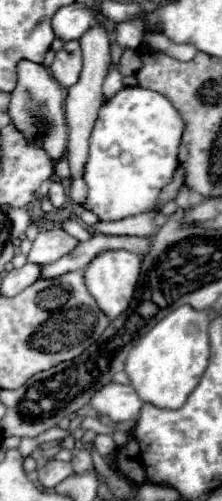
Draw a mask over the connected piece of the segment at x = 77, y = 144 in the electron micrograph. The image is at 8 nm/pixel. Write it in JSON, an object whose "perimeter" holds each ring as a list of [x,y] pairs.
{"perimeter":[[[98,19],[82,37],[80,37],[80,47],[82,47],[82,55],[84,55],[84,65],[82,65],[82,73],[80,73],[80,81],[76,85],[72,85],[68,89],[68,97],[64,103],[66,109],[66,123],[70,127],[70,137],[68,137],[68,161],[70,161],[70,169],[72,169],[72,187],[70,187],[70,199],[76,203],[84,205],[84,195],[86,195],[86,187],[84,187],[84,179],[82,179],[82,171],[84,171],[84,163],[88,159],[88,135],[92,131],[92,123],[96,121],[98,109],[102,105],[102,81],[110,71],[112,59],[110,59],[110,33],[106,29],[106,21]]]}

